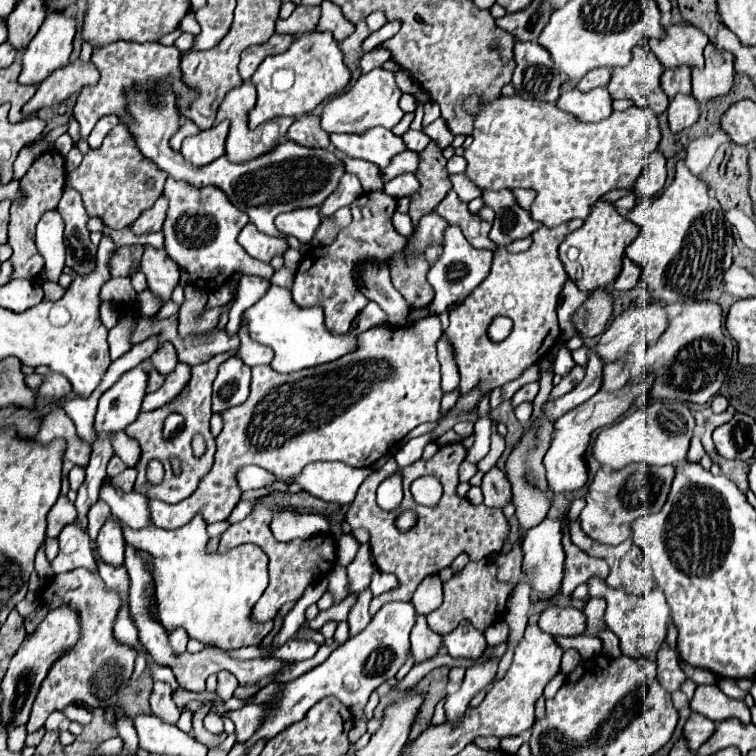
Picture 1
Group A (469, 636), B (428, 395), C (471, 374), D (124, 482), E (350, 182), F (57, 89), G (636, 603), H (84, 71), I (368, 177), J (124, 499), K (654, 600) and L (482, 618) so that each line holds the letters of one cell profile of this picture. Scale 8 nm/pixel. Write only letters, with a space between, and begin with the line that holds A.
A
B
C
D
E
F H
G K
I
J
L

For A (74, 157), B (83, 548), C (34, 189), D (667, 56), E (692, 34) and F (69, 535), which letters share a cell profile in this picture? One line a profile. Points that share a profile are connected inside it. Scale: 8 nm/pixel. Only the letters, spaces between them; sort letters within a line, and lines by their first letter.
A
B F
C
D E

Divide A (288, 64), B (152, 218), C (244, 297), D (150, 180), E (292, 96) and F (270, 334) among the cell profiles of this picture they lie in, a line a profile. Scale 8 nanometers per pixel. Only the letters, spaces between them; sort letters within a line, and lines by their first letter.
A E
B
C
D
F

